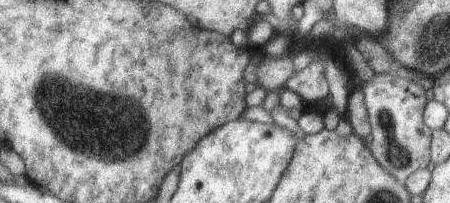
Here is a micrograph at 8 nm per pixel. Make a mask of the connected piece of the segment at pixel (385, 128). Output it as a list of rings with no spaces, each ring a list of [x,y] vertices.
[[[375,73],[372,80],[361,86],[371,125],[370,150],[377,162],[405,184],[405,180],[419,169],[427,169],[433,136],[431,128],[425,124],[424,110],[428,103],[426,90],[412,80],[389,73]]]

